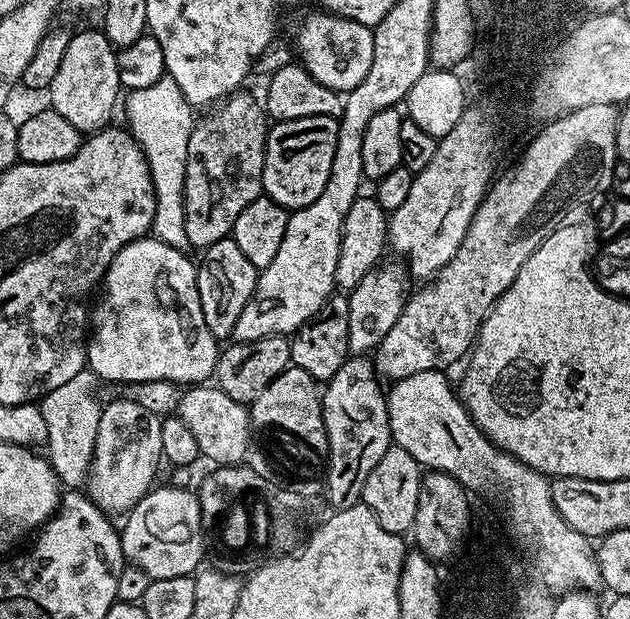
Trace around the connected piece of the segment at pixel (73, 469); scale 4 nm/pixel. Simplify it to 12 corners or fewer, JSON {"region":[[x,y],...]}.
{"region":[[79,372],[38,404],[46,459],[85,487],[102,411],[98,377]]}

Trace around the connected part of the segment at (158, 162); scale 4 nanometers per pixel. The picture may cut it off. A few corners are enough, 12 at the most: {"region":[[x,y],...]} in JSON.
{"region":[[167,74],[122,100],[156,195],[152,232],[189,247],[194,109]]}

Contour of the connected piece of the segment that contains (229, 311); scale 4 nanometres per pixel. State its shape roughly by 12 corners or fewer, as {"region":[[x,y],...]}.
{"region":[[231,238],[203,249],[196,281],[210,334],[231,337],[258,270]]}

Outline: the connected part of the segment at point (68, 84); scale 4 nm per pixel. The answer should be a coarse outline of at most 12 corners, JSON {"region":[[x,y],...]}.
{"region":[[76,32],[46,90],[82,134],[109,127],[122,96],[117,49]]}

